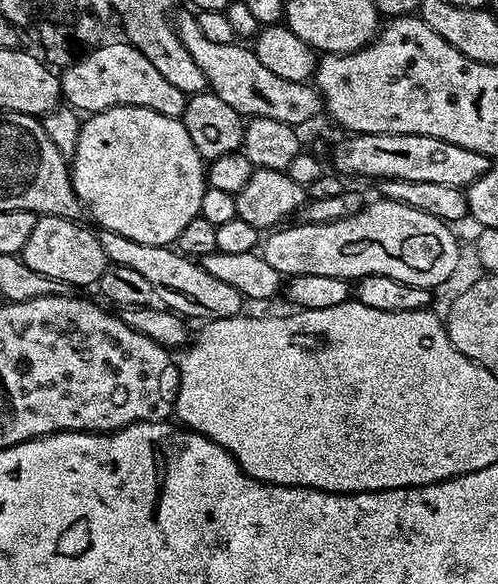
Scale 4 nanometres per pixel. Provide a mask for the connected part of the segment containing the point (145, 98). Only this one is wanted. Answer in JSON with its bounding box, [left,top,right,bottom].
[59,43,187,118]

